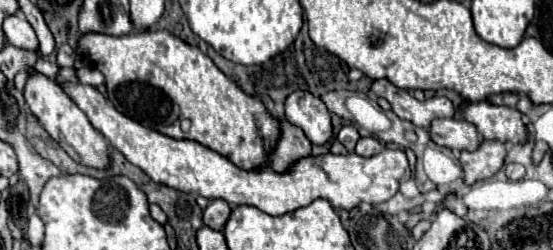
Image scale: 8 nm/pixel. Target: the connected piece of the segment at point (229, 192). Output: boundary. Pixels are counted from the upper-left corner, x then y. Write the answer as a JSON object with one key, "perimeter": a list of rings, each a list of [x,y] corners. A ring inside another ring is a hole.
{"perimeter":[[[66,82],[60,84],[60,88],[88,116],[90,124],[114,148],[120,150],[128,162],[132,162],[142,172],[146,172],[154,182],[166,184],[168,188],[174,188],[178,192],[194,192],[208,200],[220,198],[226,200],[230,206],[250,204],[270,216],[282,216],[286,212],[294,212],[298,208],[308,206],[316,198],[328,200],[336,210],[338,208],[352,210],[360,202],[368,202],[368,204],[386,202],[398,192],[400,180],[408,166],[408,158],[404,150],[386,148],[370,158],[362,158],[354,152],[348,156],[336,156],[336,154],[308,156],[292,164],[288,174],[278,174],[270,168],[248,172],[198,142],[174,140],[120,114],[110,104],[110,100],[106,100],[94,86],[80,84],[80,82]]]}

